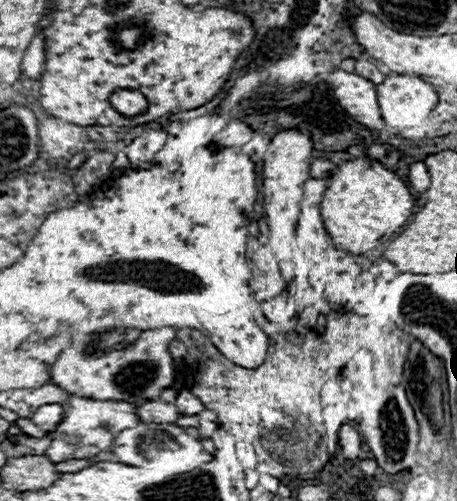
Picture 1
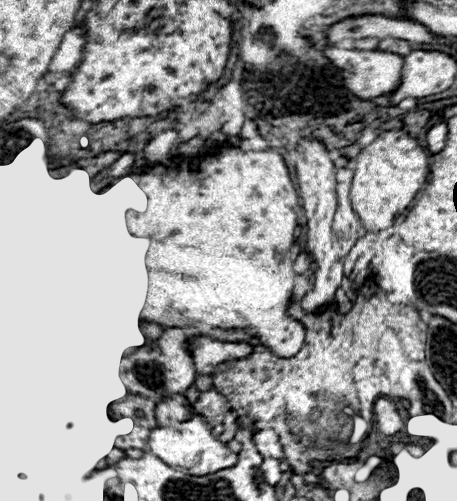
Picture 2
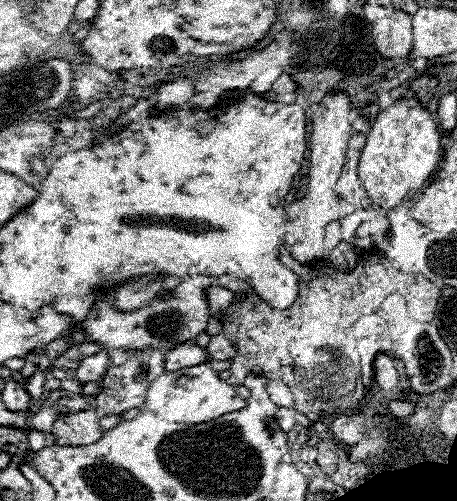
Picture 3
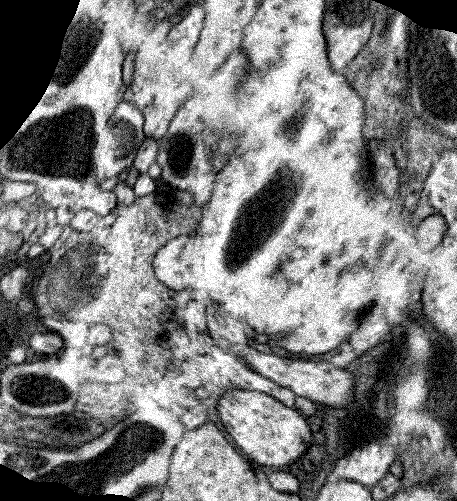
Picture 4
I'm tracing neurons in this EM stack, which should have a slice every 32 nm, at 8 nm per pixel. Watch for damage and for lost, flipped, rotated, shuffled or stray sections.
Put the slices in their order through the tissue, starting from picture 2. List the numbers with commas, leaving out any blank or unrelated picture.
2, 3, 1, 4

